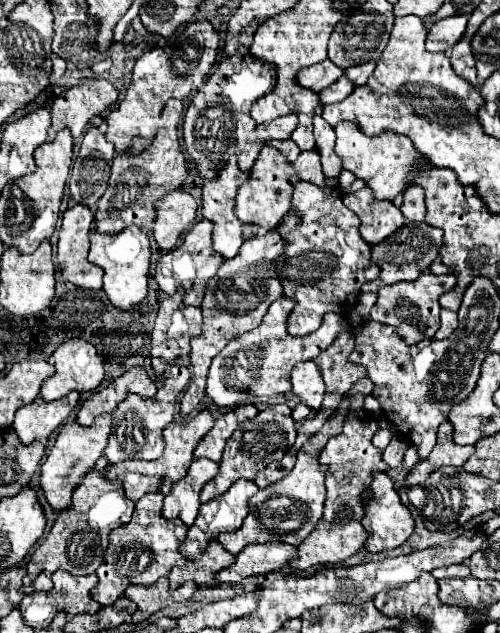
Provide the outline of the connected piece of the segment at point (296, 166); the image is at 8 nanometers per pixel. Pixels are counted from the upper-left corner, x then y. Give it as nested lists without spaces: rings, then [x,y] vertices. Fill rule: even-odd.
[[[264,146],[250,170],[250,182],[244,182],[238,188],[236,194],[236,216],[244,222],[244,224],[256,224],[264,230],[274,230],[280,220],[286,216],[286,212],[290,210],[290,202],[292,202],[292,190],[294,184],[301,180],[309,180],[320,187],[338,186],[338,178],[328,178],[322,171],[320,154],[316,150],[303,151],[293,163],[286,162],[286,158],[282,154],[278,154],[276,148],[272,146]]]

